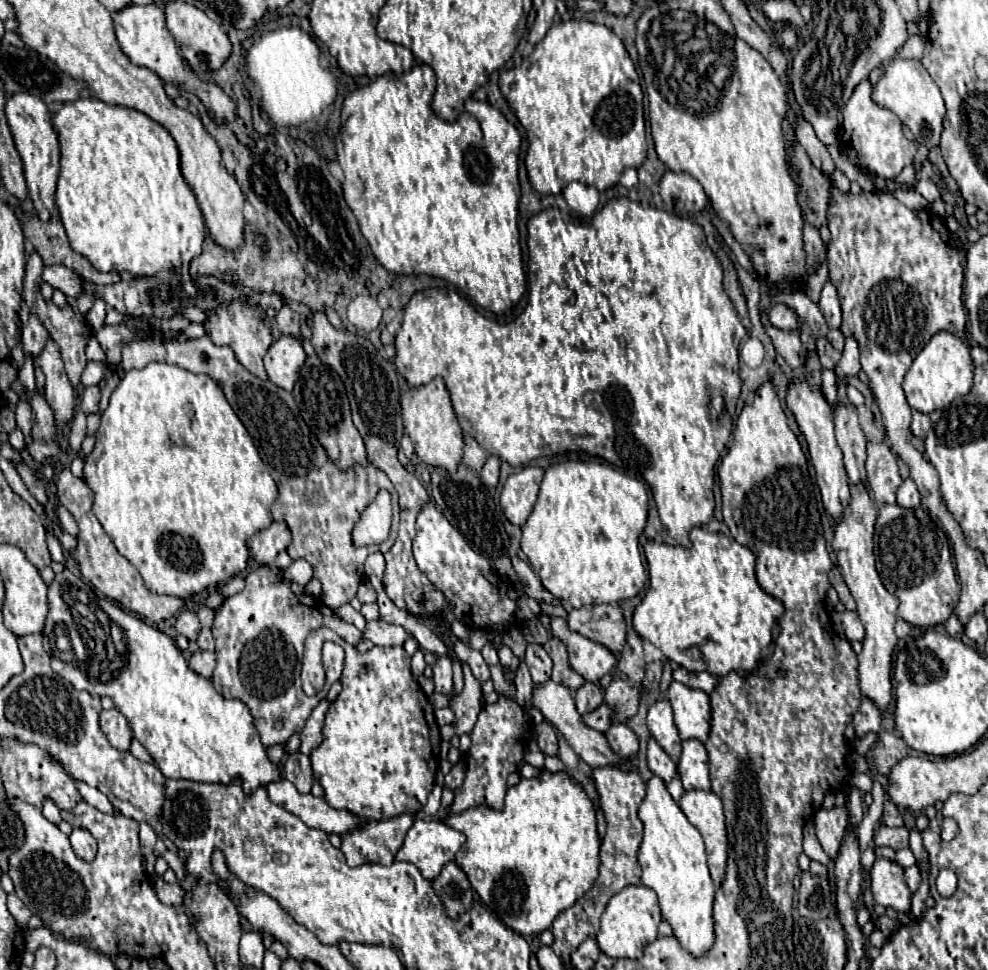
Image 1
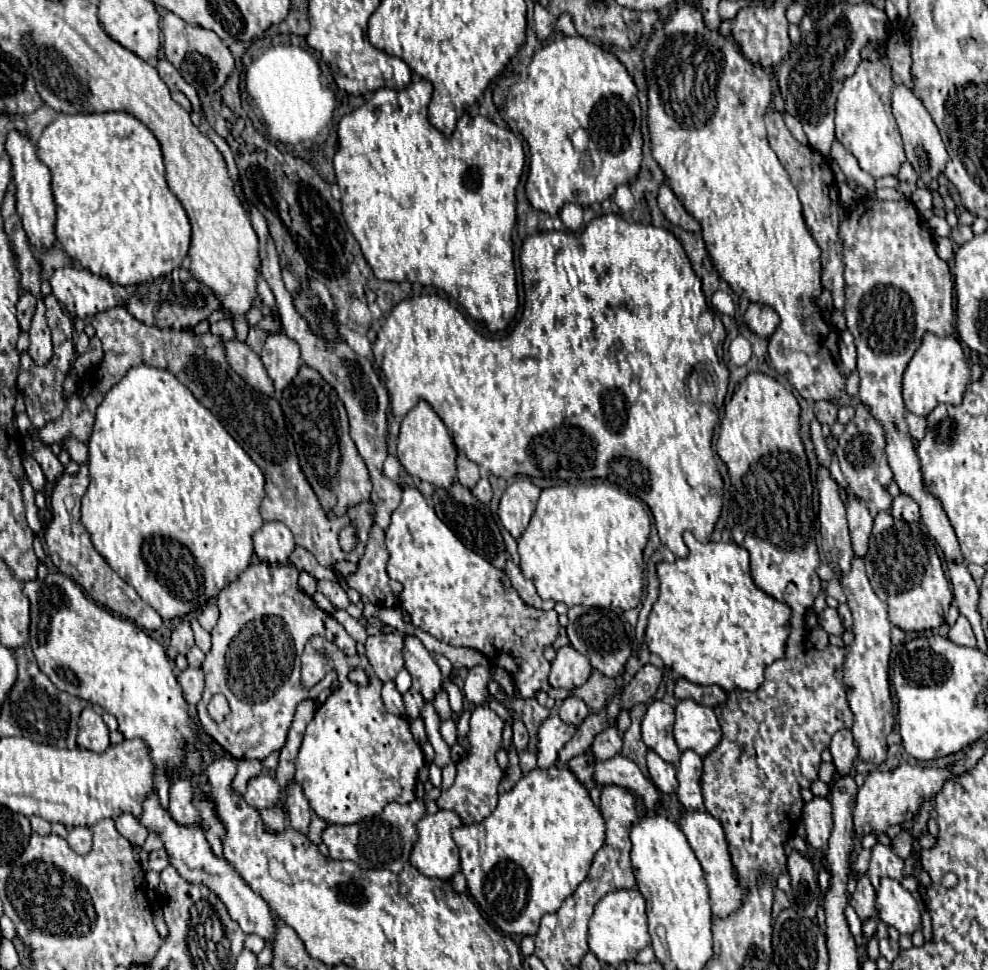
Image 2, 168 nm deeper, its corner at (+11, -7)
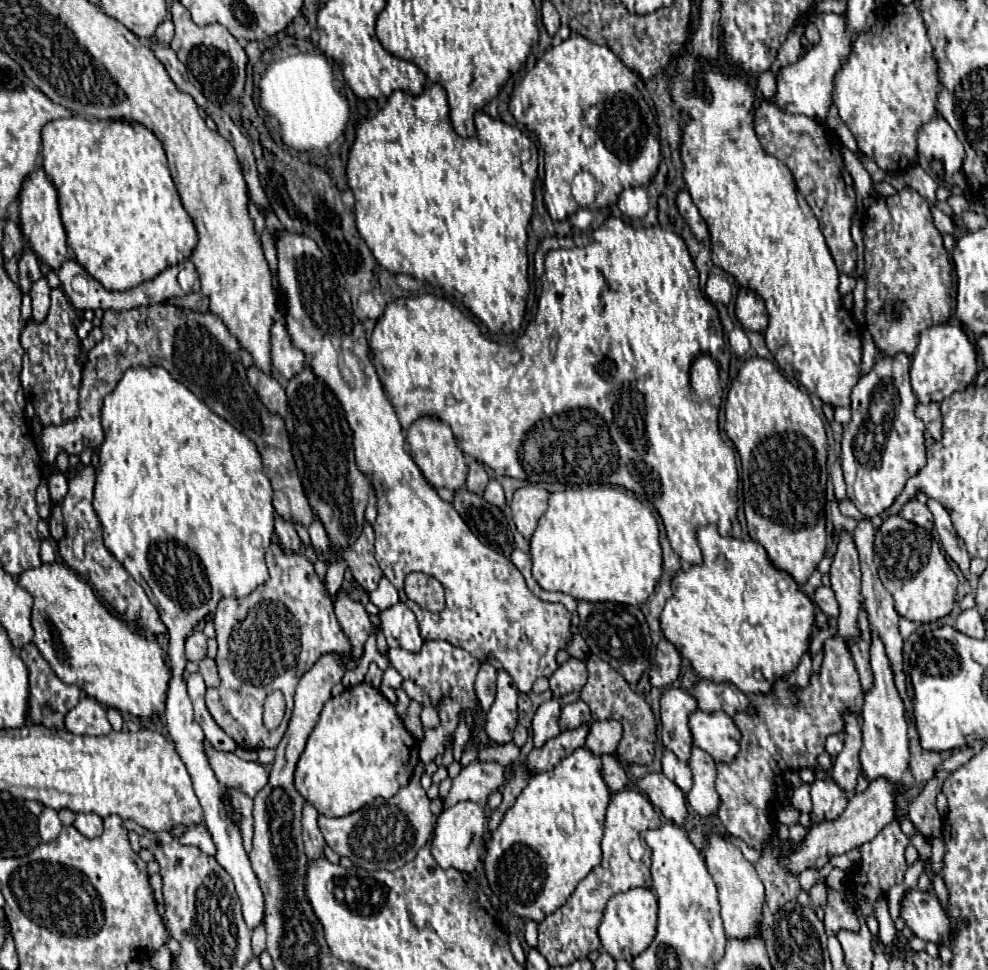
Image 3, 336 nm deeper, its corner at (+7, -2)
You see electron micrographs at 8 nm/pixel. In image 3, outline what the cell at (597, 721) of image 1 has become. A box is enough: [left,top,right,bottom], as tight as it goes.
[532,698,560,748]

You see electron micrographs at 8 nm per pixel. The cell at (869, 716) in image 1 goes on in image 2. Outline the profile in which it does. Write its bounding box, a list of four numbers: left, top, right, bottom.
[830,729,858,777]

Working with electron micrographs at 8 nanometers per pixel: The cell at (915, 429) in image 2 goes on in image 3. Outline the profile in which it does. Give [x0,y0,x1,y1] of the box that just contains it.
[916,402,942,440]

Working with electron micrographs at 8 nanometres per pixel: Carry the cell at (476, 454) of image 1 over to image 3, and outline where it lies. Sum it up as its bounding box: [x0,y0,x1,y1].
[466,458,490,494]

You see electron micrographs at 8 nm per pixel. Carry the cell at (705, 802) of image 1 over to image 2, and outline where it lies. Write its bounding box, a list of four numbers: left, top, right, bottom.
[680,811,744,917]

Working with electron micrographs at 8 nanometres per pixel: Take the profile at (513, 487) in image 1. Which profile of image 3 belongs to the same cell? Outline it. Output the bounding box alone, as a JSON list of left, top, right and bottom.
[510,484,548,540]

